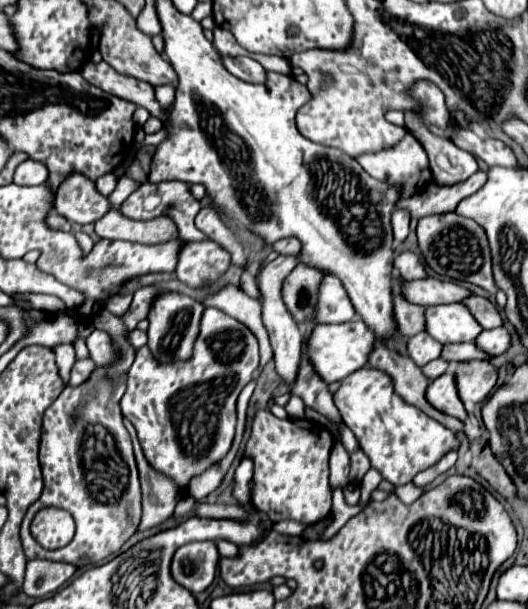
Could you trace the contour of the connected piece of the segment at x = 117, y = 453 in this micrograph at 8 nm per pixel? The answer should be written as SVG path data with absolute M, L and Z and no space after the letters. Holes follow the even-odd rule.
M156 286L140 288L134 294L130 310L122 318L110 314L108 310L102 310L94 318L96 328L110 332L110 336L118 340L118 346L122 348L122 364L118 364L114 372L102 372L102 368L98 368L94 378L90 378L82 388L64 388L58 400L44 414L40 444L44 492L28 508L20 526L20 540L28 560L46 558L56 562L70 562L76 566L96 564L116 554L122 544L136 532L140 516L140 482L132 440L124 426L118 400L126 390L126 386L120 386L120 382L126 382L126 372L134 362L134 350L126 342L124 334L126 330L136 328L140 320L148 318L150 308L160 294L162 290ZM42 506L58 506L72 514L76 522L76 534L66 548L46 550L32 538L30 522Z

